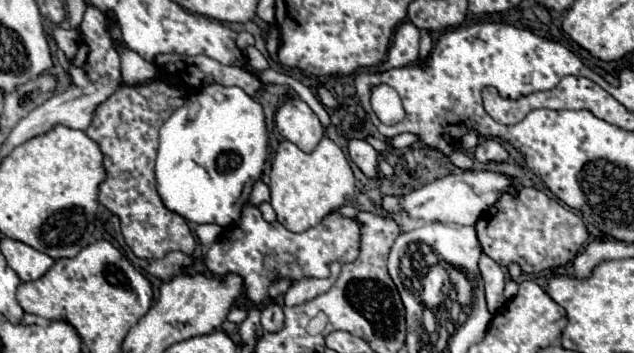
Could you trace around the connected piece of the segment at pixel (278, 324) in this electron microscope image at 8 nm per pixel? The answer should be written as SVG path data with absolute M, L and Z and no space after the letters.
M268 302L262 308L262 326L266 332L280 332L284 328L284 312L276 302Z

